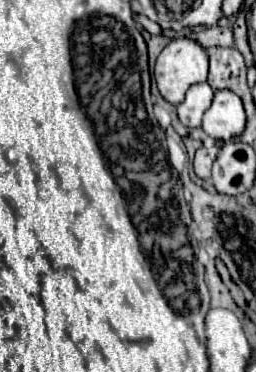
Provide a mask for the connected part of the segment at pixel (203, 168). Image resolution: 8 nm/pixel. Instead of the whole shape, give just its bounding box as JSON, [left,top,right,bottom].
[193,145,219,179]

